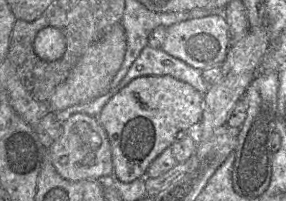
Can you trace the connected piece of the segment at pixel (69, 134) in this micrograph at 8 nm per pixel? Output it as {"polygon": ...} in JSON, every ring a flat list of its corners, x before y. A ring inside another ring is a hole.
{"polygon":[[77,113,62,122,62,132,46,150,57,173,72,182,82,180,105,181,114,175,111,145,108,135,97,117]]}

